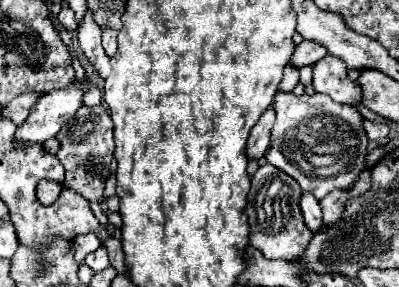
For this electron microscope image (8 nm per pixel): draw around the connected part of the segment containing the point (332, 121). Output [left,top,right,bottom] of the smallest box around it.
[266,92,368,200]

